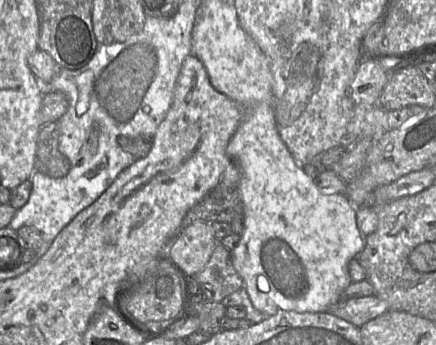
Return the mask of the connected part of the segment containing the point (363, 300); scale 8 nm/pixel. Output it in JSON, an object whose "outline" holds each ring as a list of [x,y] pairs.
{"outline":[[[366,296],[340,300],[327,312],[344,319],[358,328],[390,310],[389,304],[378,297]]]}

